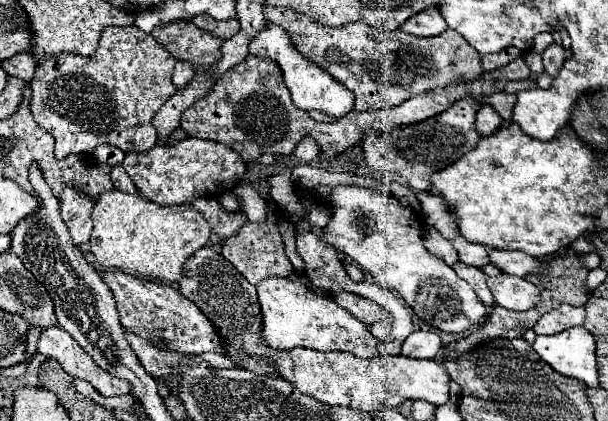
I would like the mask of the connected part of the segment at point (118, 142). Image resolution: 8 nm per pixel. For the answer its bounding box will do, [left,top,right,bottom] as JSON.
[31,26,177,158]

